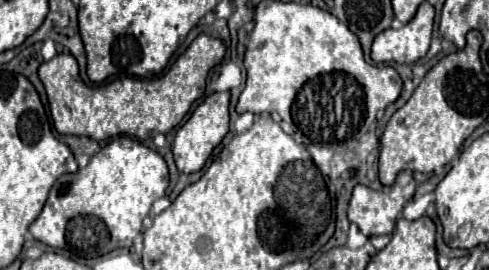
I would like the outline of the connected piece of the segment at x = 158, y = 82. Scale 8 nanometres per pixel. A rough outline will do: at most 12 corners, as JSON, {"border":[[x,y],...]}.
{"border":[[200,34],[164,76],[86,86],[40,66],[60,134],[148,142],[204,96],[226,44]]}

